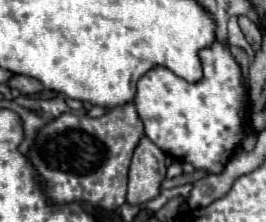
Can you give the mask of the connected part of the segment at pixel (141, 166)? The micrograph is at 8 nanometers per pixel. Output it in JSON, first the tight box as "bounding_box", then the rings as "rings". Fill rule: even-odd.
{"bounding_box":[128,137,166,205],"rings":[[[142,137],[134,149],[128,173],[128,197],[132,205],[150,201],[158,195],[160,183],[166,177],[166,155],[148,139]]]}

